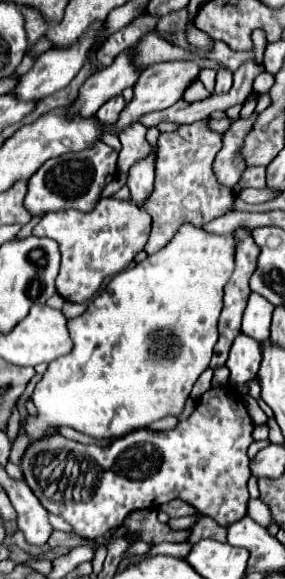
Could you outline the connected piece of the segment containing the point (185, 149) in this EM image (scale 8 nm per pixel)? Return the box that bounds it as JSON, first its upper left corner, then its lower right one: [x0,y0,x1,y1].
[142,121,234,255]

